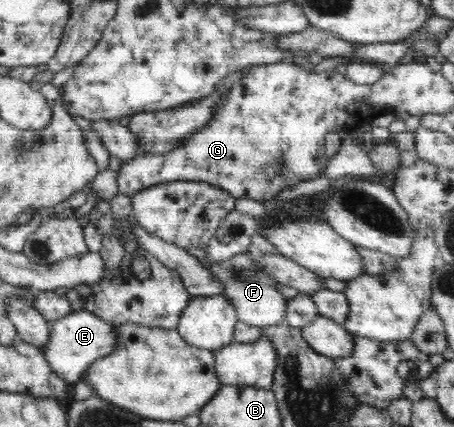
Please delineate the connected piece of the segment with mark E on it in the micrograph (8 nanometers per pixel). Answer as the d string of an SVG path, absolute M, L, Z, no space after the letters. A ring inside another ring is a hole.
M82 309L54 320L50 324L49 340L40 348L50 369L69 384L76 384L95 360L109 354L116 347L116 324Z

